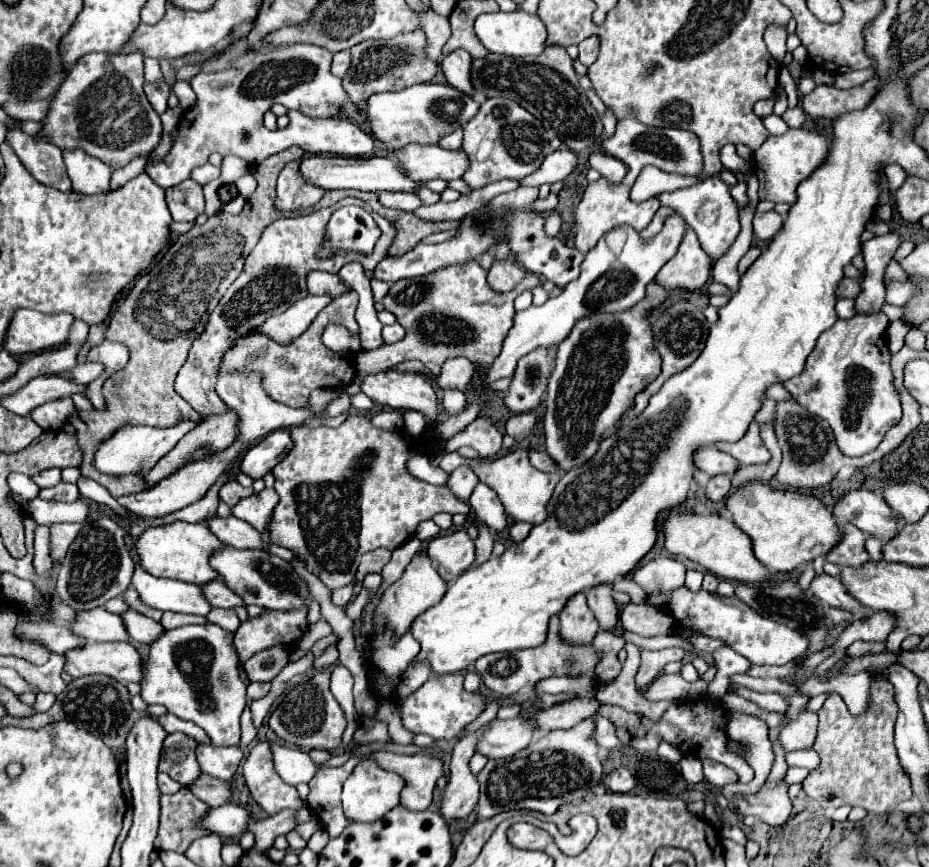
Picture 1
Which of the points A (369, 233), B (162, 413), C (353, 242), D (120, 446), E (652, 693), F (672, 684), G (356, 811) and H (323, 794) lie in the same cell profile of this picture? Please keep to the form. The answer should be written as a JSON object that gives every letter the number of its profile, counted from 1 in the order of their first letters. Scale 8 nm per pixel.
{"A":1,"B":2,"C":1,"D":3,"E":4,"F":4,"G":5,"H":6}

